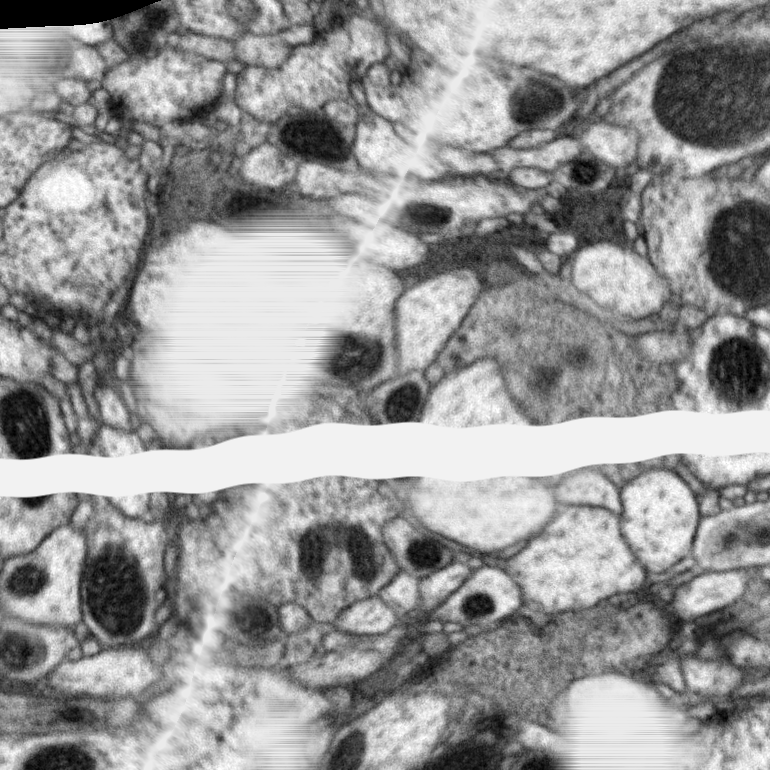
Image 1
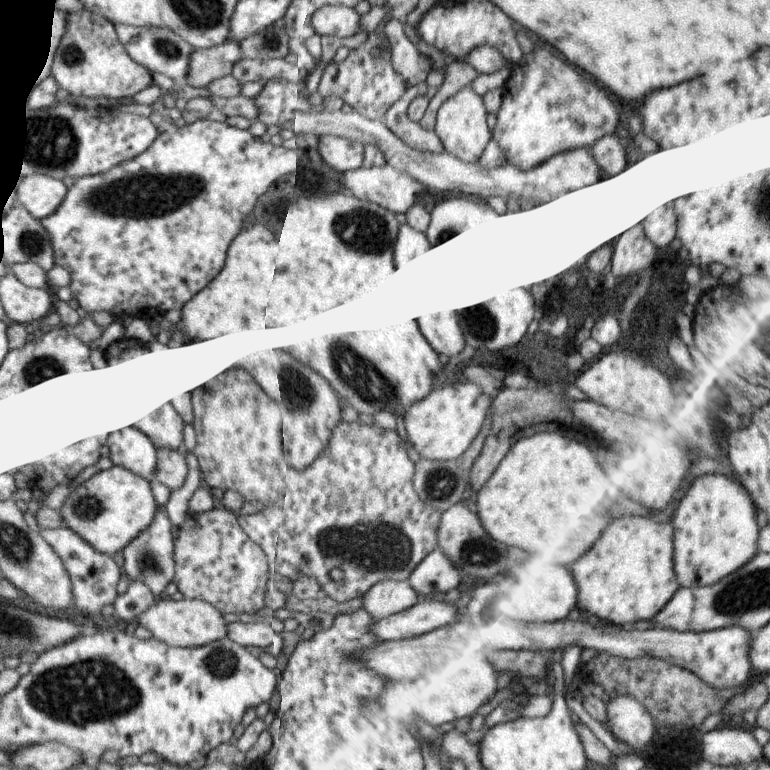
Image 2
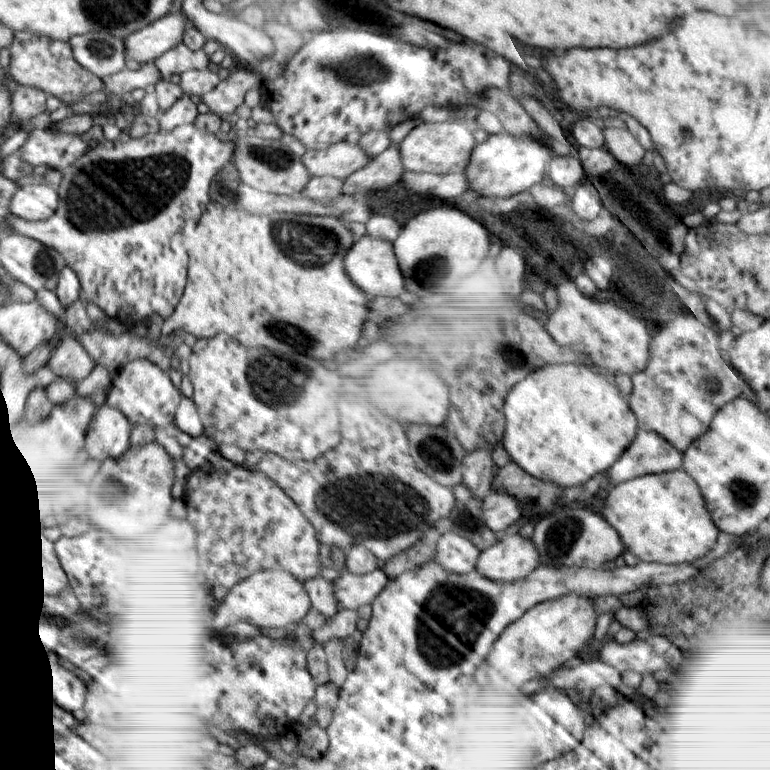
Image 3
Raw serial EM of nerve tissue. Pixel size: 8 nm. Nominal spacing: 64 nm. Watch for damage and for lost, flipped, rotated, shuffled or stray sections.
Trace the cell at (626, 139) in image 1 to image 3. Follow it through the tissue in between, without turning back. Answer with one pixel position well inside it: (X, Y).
(623, 146)

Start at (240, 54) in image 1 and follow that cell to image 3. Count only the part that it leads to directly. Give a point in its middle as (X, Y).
(252, 44)

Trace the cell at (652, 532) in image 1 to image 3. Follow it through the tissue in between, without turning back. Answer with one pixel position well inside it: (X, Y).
(741, 469)

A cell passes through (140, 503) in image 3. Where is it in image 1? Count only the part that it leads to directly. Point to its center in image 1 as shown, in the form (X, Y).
(47, 586)

